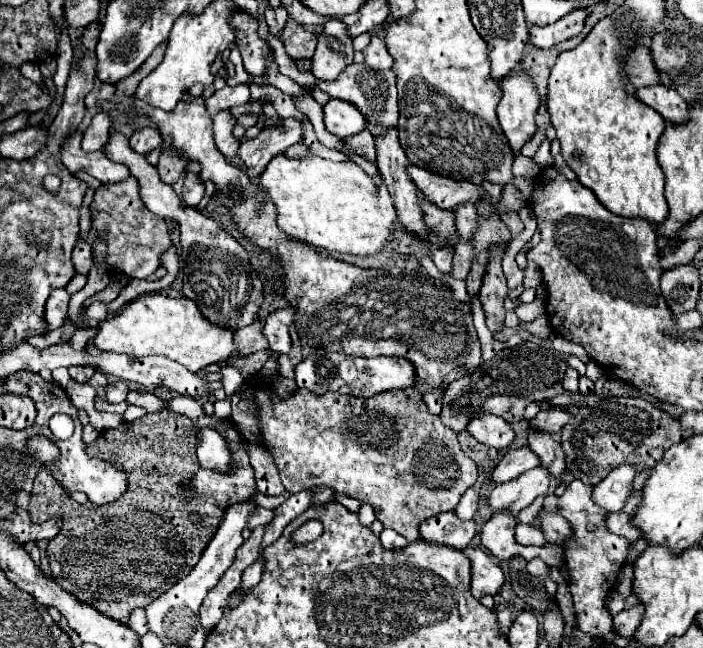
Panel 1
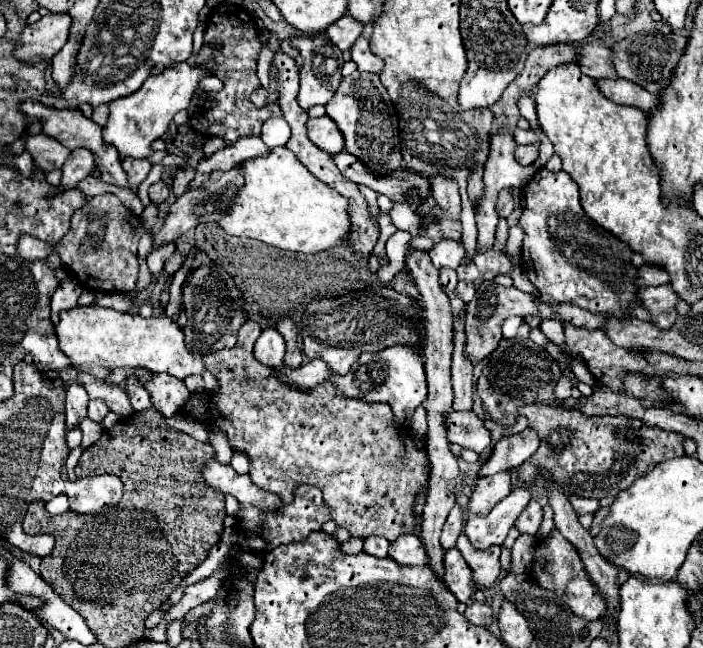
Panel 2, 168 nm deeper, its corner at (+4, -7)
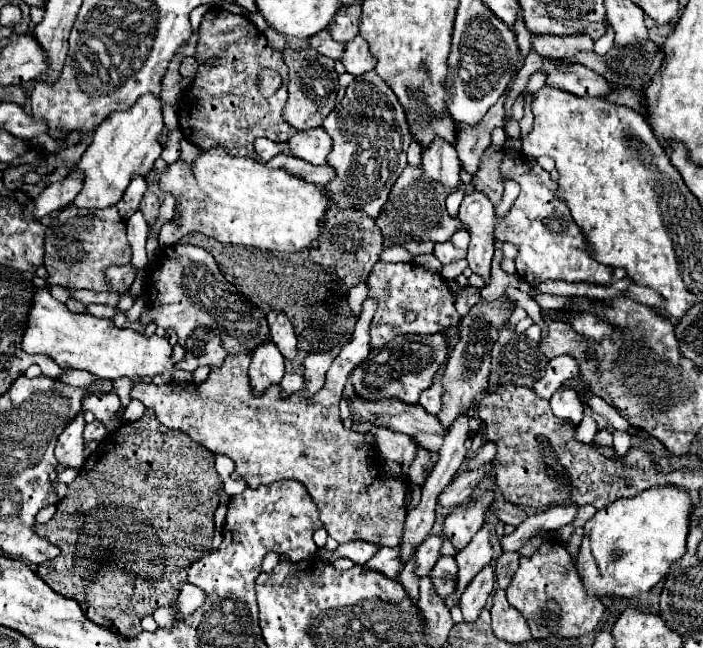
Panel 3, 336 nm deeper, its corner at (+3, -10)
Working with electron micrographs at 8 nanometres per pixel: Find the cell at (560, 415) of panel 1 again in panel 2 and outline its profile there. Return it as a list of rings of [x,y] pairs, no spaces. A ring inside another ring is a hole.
[[[526,428],[524,432],[510,438],[500,438],[494,444],[490,458],[478,470],[478,476],[492,476],[504,470],[516,470],[536,452],[538,444],[540,444],[538,434],[532,428]]]

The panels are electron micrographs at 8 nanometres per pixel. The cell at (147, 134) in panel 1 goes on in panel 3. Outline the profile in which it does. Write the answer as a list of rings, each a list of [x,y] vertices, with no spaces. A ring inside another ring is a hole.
[[[135,175],[135,177],[131,179],[129,187],[125,189],[121,201],[117,203],[117,209],[121,211],[121,217],[123,217],[123,219],[129,219],[129,217],[137,211],[137,207],[139,207],[139,203],[141,203],[145,191],[147,191],[147,179],[145,179],[143,175]]]

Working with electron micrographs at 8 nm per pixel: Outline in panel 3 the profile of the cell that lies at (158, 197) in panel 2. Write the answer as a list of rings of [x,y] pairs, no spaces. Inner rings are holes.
[[[147,191],[145,197],[143,197],[143,201],[141,201],[141,205],[139,205],[139,209],[145,213],[145,219],[147,219],[149,225],[153,225],[155,217],[157,217],[157,213],[159,213],[159,207],[161,207],[159,197],[157,197],[153,191]]]

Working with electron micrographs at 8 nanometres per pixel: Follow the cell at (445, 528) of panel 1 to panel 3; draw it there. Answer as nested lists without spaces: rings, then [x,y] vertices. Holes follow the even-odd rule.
[[[381,547],[377,551],[377,555],[373,559],[369,559],[367,569],[381,571],[389,579],[395,579],[401,573],[401,567],[403,567],[399,553],[401,553],[401,547]]]

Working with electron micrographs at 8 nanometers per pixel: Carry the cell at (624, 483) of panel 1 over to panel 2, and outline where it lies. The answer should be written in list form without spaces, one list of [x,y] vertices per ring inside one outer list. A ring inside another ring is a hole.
[[[570,496],[570,504],[574,508],[574,512],[580,514],[594,514],[598,510],[598,500],[592,498],[580,498],[580,496]]]

